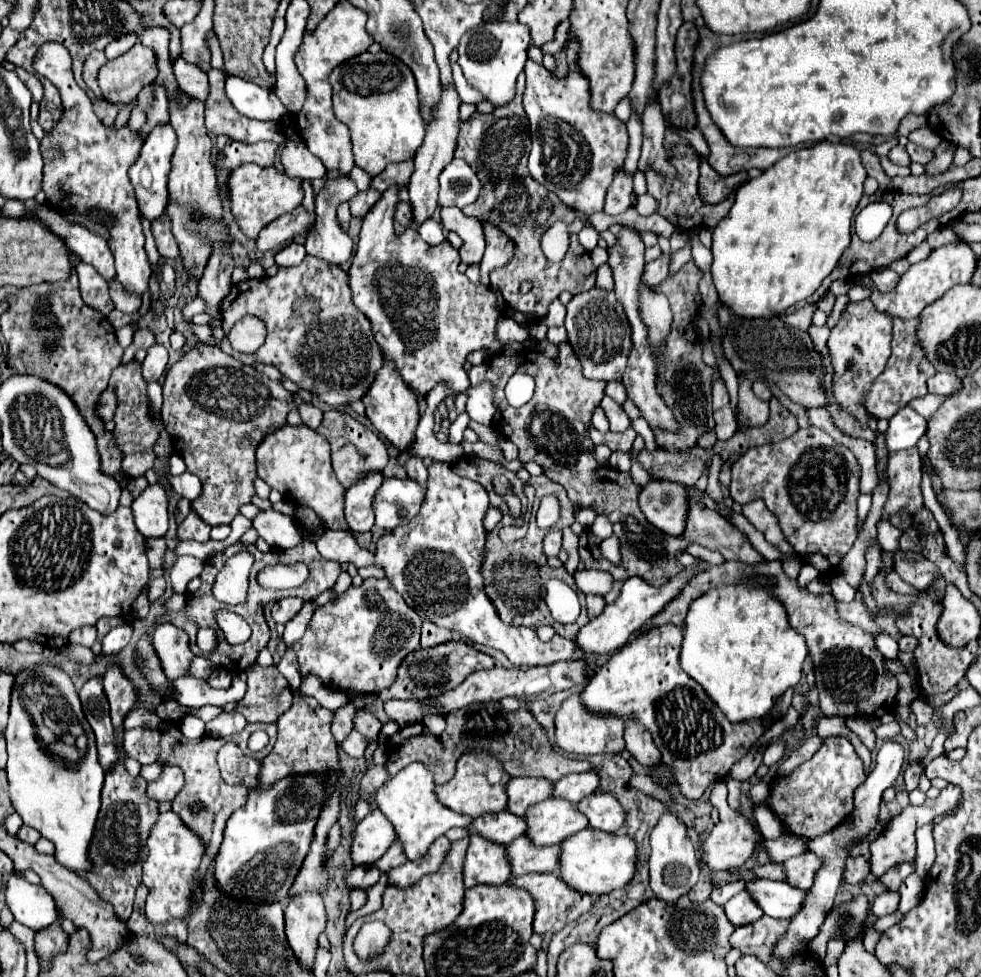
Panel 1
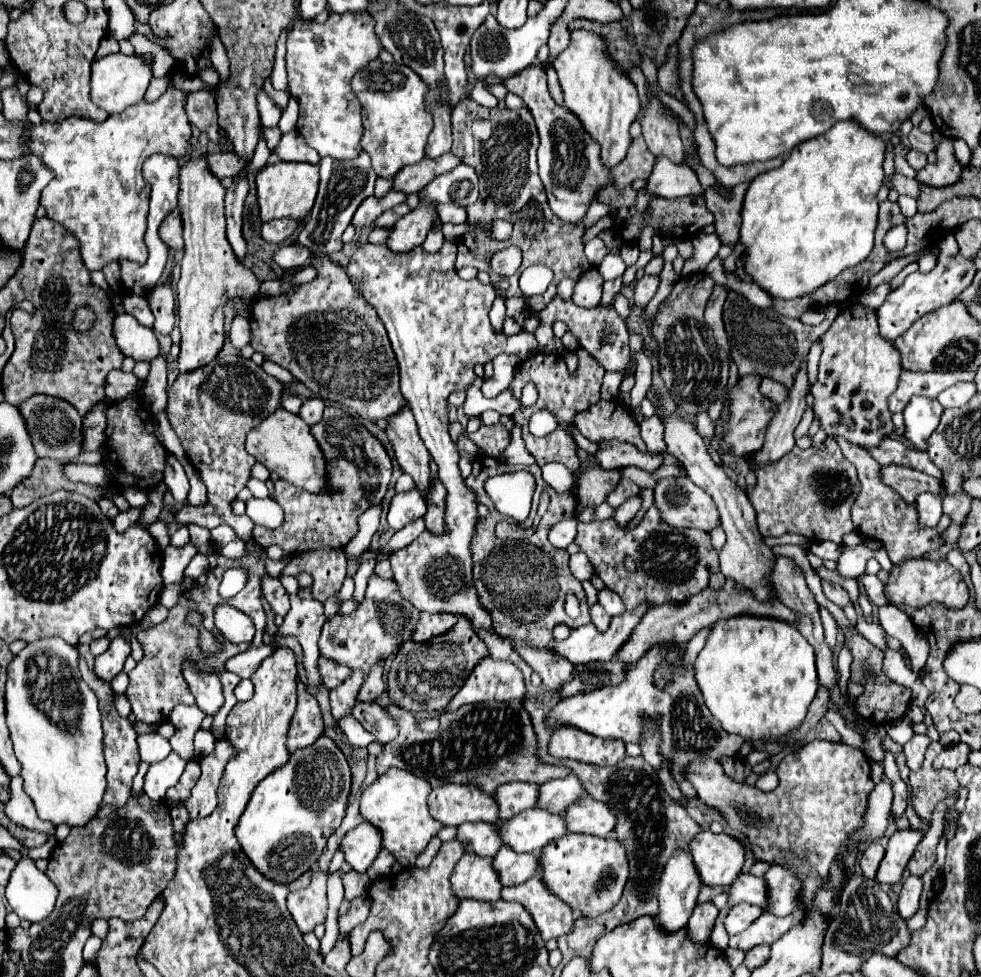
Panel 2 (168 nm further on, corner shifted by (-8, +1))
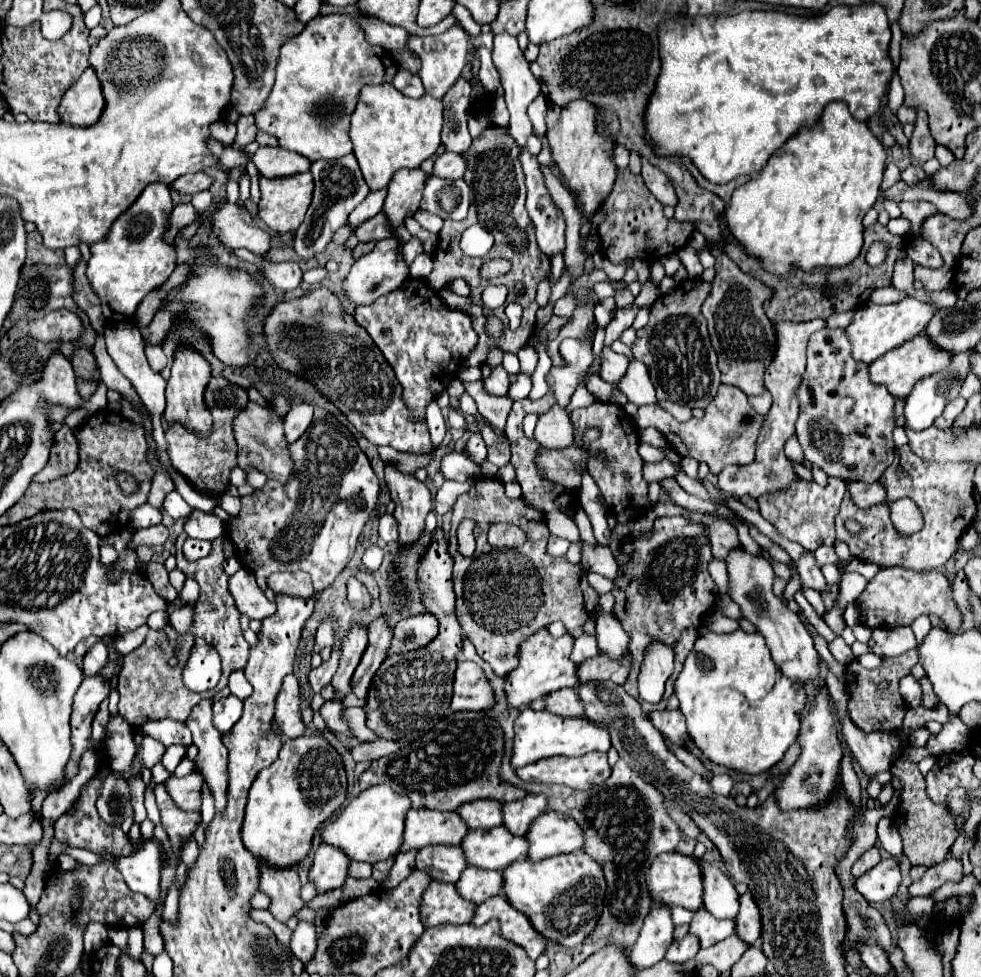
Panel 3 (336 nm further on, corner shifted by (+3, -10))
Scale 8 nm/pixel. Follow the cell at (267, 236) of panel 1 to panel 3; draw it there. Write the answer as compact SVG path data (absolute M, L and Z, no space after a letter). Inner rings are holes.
M226 202L212 218L212 232L228 248L246 248L256 256L264 256L270 250L270 236L258 228L248 210Z

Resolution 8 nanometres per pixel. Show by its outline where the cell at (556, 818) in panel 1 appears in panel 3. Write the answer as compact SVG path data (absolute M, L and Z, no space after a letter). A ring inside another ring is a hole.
M504 826L490 830L468 830L460 842L468 866L502 872L508 864L526 858L528 842L524 836L512 836Z

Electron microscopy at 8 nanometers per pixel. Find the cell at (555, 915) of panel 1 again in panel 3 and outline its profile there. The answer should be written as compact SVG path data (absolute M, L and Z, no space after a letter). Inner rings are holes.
M502 894L484 900L476 908L470 924L484 926L492 918L496 918L500 924L500 936L504 936L506 940L512 940L514 944L520 944L520 948L524 948L528 952L530 960L536 960L544 952L546 940L532 928L532 924L528 922L526 916L516 912L508 904L508 900L504 900Z

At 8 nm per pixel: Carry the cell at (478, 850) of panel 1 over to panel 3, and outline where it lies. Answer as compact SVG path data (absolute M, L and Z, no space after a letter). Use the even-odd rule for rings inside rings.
M432 882L420 900L420 920L426 928L438 924L468 924L476 906L458 896L454 884Z

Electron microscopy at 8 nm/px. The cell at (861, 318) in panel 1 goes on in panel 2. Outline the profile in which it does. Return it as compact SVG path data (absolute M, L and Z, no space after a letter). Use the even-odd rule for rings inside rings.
M853 305L839 313L821 337L821 345L819 377L813 387L815 415L821 427L829 437L839 435L855 445L877 445L893 431L887 397L897 389L901 375L901 361L893 341L879 337L879 323L873 309Z

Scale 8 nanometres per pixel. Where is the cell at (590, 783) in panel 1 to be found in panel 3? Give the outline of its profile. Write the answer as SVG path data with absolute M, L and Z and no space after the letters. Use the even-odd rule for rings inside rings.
M528 794L522 800L502 804L502 816L504 816L504 826L514 834L514 836L524 836L528 832L530 822L540 816L548 806L546 796L542 794Z

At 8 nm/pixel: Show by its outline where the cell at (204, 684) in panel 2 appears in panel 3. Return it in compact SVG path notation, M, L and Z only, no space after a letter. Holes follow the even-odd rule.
M202 700L200 704L196 704L196 708L192 708L192 714L186 720L186 726L192 730L192 738L194 738L194 746L198 748L198 756L194 758L194 768L204 776L204 780L208 782L212 796L214 796L214 806L216 812L224 812L224 804L226 804L226 790L228 790L228 752L222 744L222 736L220 732L214 728L212 724L212 700Z

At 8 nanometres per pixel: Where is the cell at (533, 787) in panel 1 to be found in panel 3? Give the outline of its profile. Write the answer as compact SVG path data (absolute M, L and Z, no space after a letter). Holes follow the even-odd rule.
M474 800L462 804L454 812L460 814L460 818L468 824L468 828L494 828L502 824L500 806L502 804L496 800Z

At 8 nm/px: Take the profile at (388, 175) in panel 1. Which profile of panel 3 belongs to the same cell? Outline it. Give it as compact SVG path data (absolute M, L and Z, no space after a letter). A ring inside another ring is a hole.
M444 152L442 156L436 158L434 162L434 174L444 176L444 178L462 178L466 170L466 160L462 154L452 154Z

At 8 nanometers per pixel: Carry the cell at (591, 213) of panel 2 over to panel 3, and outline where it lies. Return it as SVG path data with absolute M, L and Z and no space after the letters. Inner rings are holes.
M557 254L551 259L551 283L554 284L561 277L564 266L564 254Z

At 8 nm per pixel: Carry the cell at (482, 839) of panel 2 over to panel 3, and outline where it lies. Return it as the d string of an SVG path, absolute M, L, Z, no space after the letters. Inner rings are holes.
M426 846L416 854L416 868L424 870L434 882L454 884L466 868L460 846Z

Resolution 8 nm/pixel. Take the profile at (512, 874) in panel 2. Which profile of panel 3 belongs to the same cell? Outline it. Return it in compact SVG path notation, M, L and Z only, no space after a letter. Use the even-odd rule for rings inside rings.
M466 868L456 882L456 892L474 904L482 904L486 898L500 894L502 888L502 874L492 870L478 870Z

